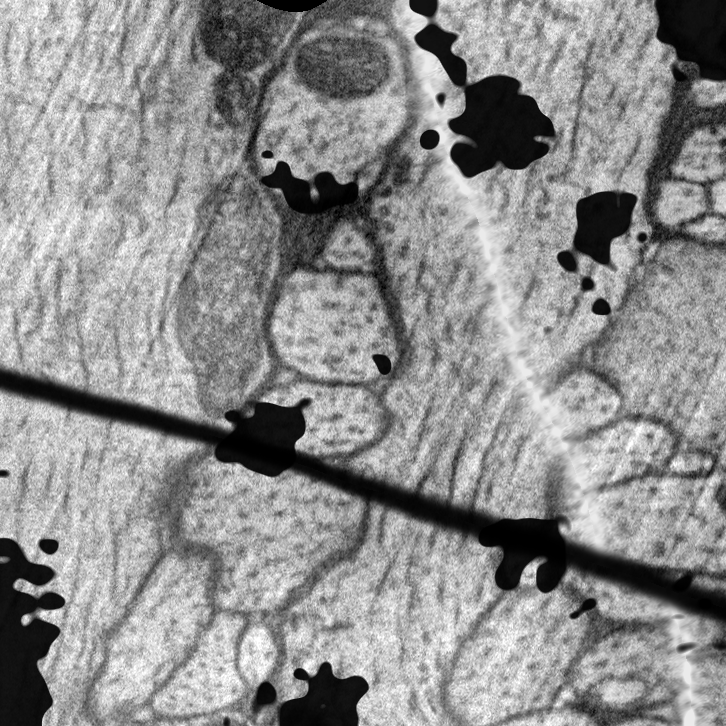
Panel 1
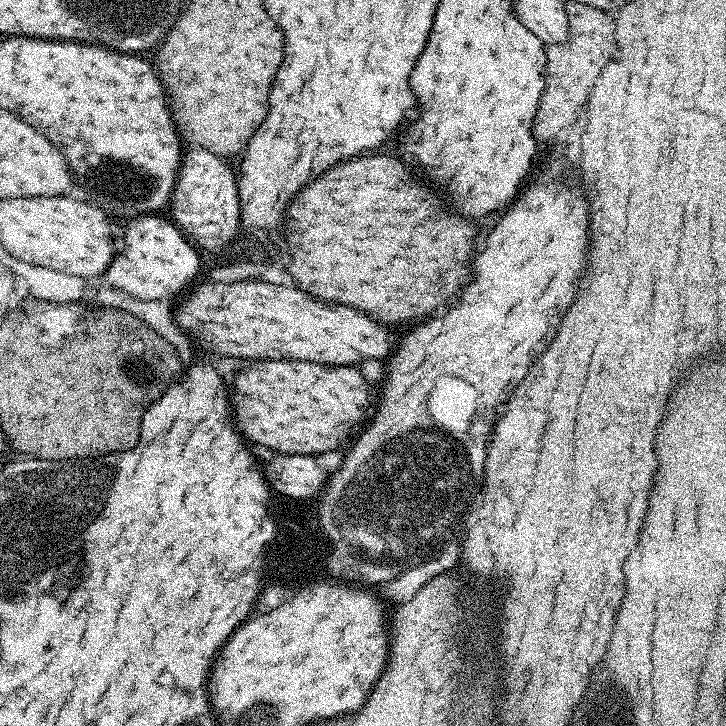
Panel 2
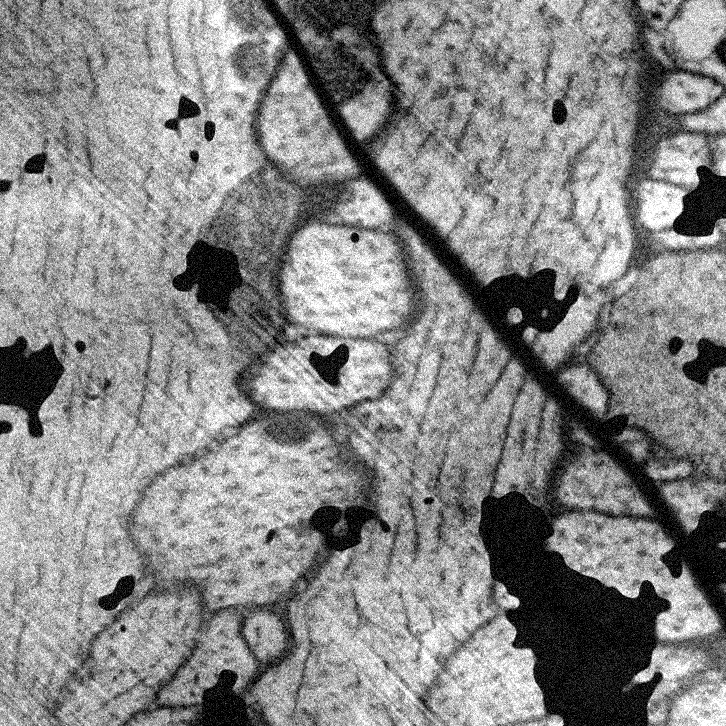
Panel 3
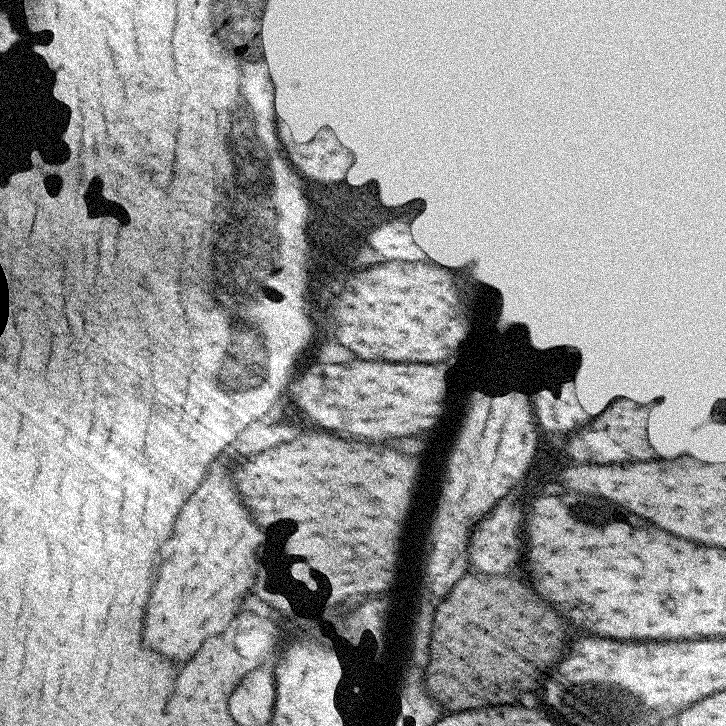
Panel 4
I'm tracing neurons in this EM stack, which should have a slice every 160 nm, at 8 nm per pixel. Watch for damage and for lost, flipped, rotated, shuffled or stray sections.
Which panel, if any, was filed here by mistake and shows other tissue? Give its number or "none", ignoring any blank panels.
none

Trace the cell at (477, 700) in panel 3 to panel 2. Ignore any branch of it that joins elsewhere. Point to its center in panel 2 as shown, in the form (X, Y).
(218, 62)

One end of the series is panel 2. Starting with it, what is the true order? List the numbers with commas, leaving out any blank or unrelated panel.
2, 4, 1, 3

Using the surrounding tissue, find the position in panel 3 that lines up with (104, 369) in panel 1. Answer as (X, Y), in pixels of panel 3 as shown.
(116, 330)

